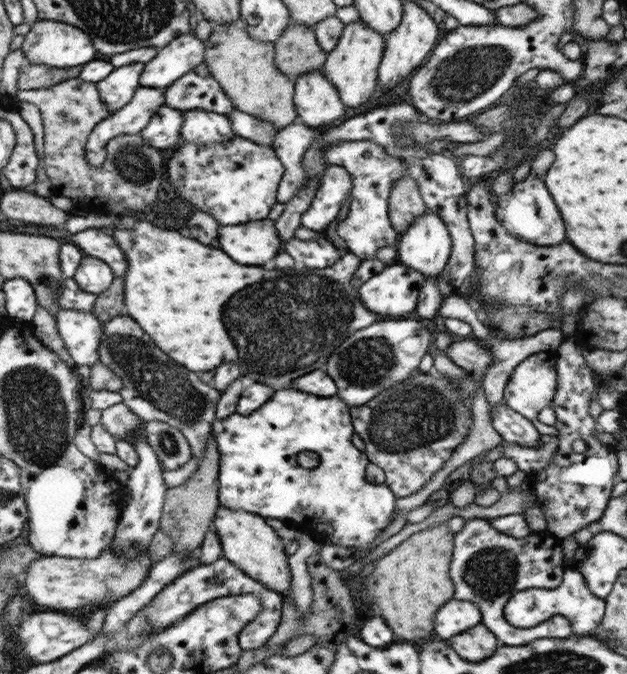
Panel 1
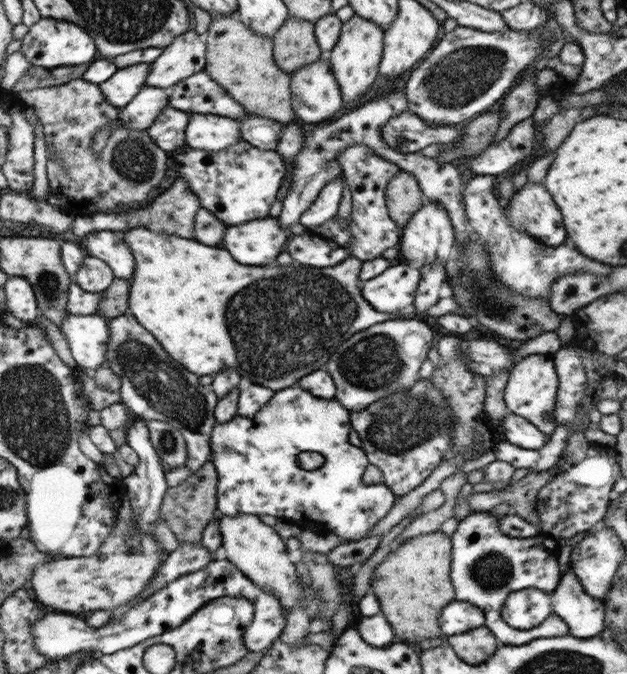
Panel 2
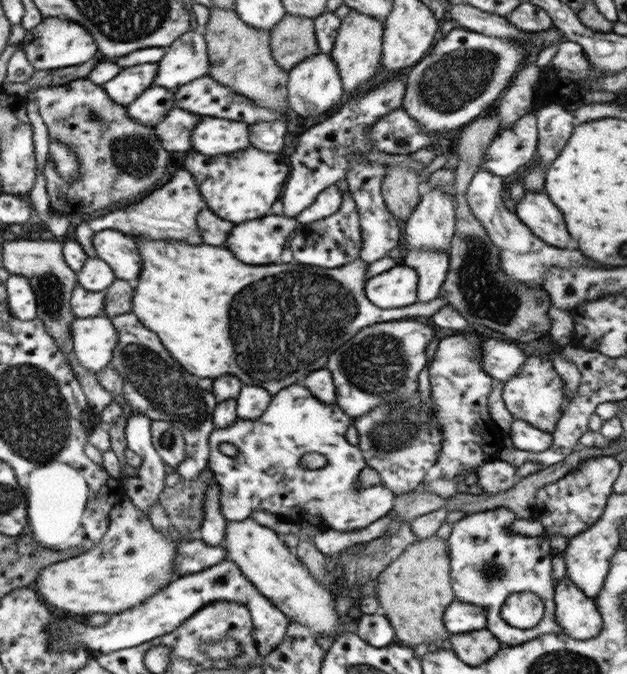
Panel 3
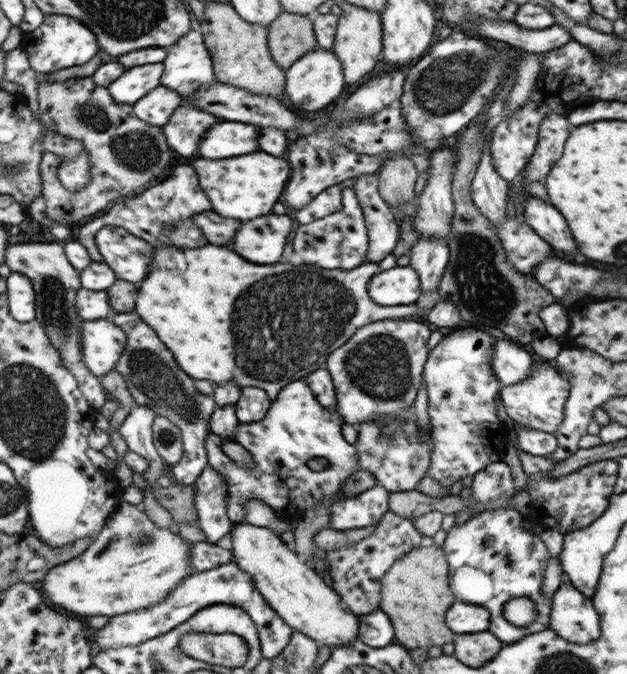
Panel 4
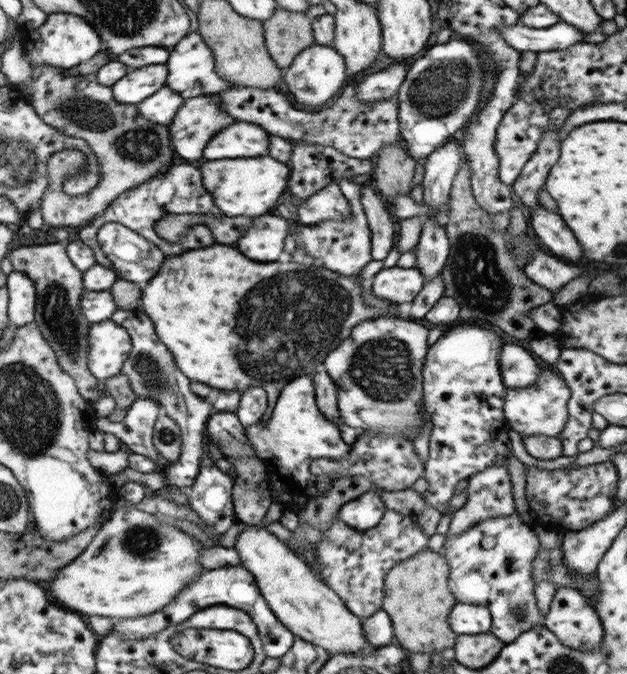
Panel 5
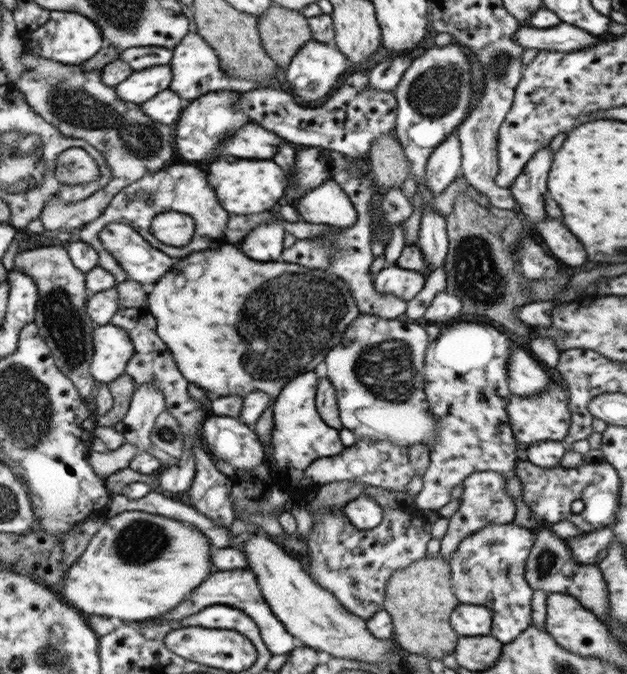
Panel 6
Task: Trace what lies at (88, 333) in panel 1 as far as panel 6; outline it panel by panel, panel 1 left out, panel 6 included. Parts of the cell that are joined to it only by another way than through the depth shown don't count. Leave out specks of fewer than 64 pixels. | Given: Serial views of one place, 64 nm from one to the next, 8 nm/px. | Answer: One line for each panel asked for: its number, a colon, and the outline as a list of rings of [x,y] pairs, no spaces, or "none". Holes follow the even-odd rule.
2: [[[67,314],[59,330],[69,344],[77,368],[91,372],[105,364],[109,344],[109,328],[105,318]]]
3: [[[75,318],[69,332],[73,336],[73,352],[81,366],[97,374],[111,364],[115,344],[119,340],[115,328],[111,326],[111,318]]]
4: [[[109,318],[81,322],[79,336],[83,346],[83,362],[93,376],[99,378],[117,368],[127,346],[127,338]]]
5: [[[111,320],[89,324],[89,372],[103,384],[103,380],[117,376],[131,352],[127,332]]]
6: [[[111,324],[97,326],[91,336],[95,350],[89,372],[97,384],[111,384],[111,380],[125,374],[125,366],[135,352],[133,342],[121,328]]]

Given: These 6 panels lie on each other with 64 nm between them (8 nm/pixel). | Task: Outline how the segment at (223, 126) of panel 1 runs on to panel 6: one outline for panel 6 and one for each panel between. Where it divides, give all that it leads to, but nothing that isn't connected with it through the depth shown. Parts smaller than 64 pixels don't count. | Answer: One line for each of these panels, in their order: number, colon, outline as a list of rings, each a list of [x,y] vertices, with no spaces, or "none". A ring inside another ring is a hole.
2: [[[189,114],[189,126],[185,128],[185,142],[189,148],[221,152],[243,140],[239,122],[213,114]]]
3: [[[203,116],[193,130],[193,152],[205,156],[223,156],[251,148],[249,126],[221,118]]]
4: [[[223,122],[213,124],[199,144],[199,158],[219,160],[239,154],[249,154],[261,150],[259,146],[261,128],[243,122]]]
5: [[[235,122],[223,128],[203,150],[203,158],[221,160],[221,158],[251,158],[269,154],[269,134],[255,124]]]
6: [[[247,124],[239,128],[225,144],[217,150],[221,158],[245,158],[245,160],[271,160],[277,148],[283,144],[279,136],[265,130],[259,124]]]

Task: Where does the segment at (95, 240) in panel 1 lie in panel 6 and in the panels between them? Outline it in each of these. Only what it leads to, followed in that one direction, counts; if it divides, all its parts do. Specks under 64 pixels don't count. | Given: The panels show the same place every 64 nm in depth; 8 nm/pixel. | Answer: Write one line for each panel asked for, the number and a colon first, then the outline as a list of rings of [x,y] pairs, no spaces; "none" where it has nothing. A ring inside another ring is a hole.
2: [[[101,230],[101,232],[91,232],[81,238],[81,248],[89,256],[101,260],[113,272],[113,278],[125,280],[125,282],[131,280],[133,268],[135,268],[133,256],[127,246],[129,244],[125,244],[123,232]]]
3: [[[103,230],[93,234],[93,250],[97,260],[105,262],[115,280],[135,284],[141,272],[141,256],[137,252],[137,240],[119,230]]]
4: [[[103,226],[95,234],[95,244],[99,256],[117,280],[141,284],[147,278],[153,258],[153,246],[147,240],[129,234],[125,228]]]
5: [[[103,224],[97,232],[97,242],[105,258],[111,262],[111,268],[119,276],[119,280],[125,280],[131,284],[141,284],[141,286],[149,284],[149,280],[157,274],[163,262],[163,254],[155,248],[155,244],[141,238],[139,234],[135,234],[131,228],[123,224]]]
6: [[[107,224],[107,226],[99,232],[99,240],[101,240],[101,244],[103,244],[103,250],[105,250],[109,256],[113,256],[113,260],[115,260],[115,262],[119,264],[119,268],[125,272],[127,280],[137,282],[137,284],[141,284],[141,286],[145,286],[145,288],[155,286],[157,280],[161,280],[161,278],[171,270],[171,266],[175,264],[173,258],[169,258],[167,254],[163,254],[163,252],[151,248],[151,244],[149,244],[143,236],[139,236],[135,230],[131,230],[131,228],[125,226],[125,224]]]

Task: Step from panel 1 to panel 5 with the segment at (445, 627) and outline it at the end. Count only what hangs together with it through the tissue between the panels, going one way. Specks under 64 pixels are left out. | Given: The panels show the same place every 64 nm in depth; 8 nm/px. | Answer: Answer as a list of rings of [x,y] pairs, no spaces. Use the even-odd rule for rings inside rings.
[[[455,604],[447,616],[449,628],[461,636],[489,634],[491,630],[491,612],[485,606],[473,604]]]

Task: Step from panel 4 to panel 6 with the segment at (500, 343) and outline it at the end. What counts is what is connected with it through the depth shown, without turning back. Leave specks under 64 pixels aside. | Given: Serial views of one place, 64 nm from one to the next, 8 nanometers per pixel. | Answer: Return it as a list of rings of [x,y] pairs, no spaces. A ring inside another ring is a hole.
[[[517,346],[513,348],[511,358],[507,362],[507,376],[509,376],[507,386],[511,396],[519,396],[519,398],[539,396],[541,392],[545,392],[547,382],[551,382],[543,372],[541,362],[537,362]]]

